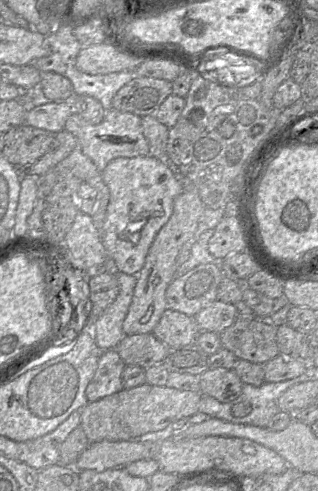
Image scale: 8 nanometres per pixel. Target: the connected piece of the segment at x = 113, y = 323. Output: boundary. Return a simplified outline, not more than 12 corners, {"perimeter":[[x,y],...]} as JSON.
{"perimeter":[[116,271],[119,294],[91,325],[101,351],[125,336],[137,276]]}

